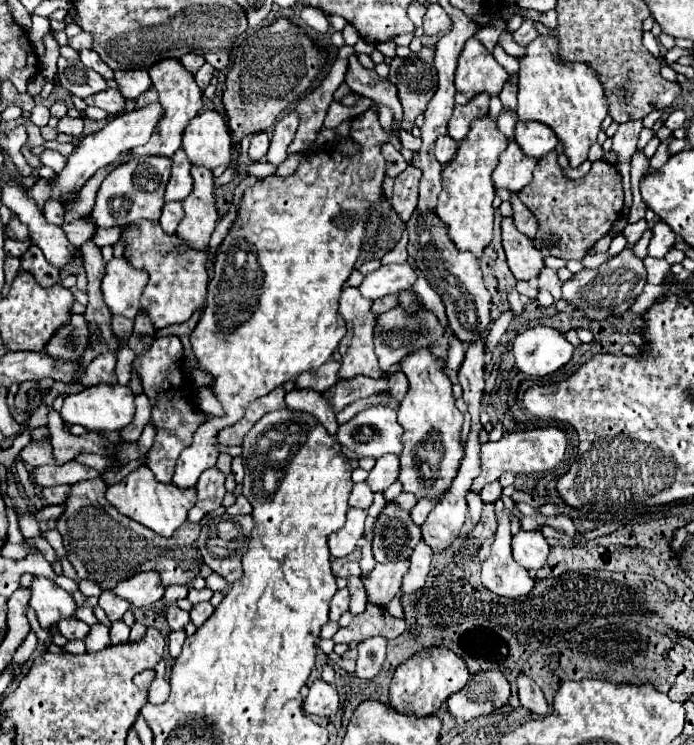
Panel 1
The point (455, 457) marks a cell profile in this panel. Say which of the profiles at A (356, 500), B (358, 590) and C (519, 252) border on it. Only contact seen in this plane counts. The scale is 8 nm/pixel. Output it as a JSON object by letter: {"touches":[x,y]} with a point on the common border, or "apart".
{"A":"apart","B":"apart","C":"apart"}

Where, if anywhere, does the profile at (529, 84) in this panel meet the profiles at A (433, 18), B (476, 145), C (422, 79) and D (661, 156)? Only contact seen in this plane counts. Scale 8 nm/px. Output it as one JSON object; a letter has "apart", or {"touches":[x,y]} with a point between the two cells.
{"A":"apart","B":"apart","C":"apart","D":"apart"}

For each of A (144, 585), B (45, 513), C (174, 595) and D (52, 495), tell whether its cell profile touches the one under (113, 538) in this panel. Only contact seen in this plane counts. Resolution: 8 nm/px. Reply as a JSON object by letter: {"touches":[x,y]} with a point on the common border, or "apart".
{"A":{"touches":[140,573]},"B":{"touches":[62,512]},"C":{"touches":[178,584]},"D":{"touches":[67,494]}}

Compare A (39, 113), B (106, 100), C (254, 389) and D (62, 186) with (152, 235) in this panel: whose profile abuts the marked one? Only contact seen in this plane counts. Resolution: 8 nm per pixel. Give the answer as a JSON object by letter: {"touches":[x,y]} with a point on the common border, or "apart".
{"A":"apart","B":"apart","C":{"touches":[207,291]},"D":"apart"}

